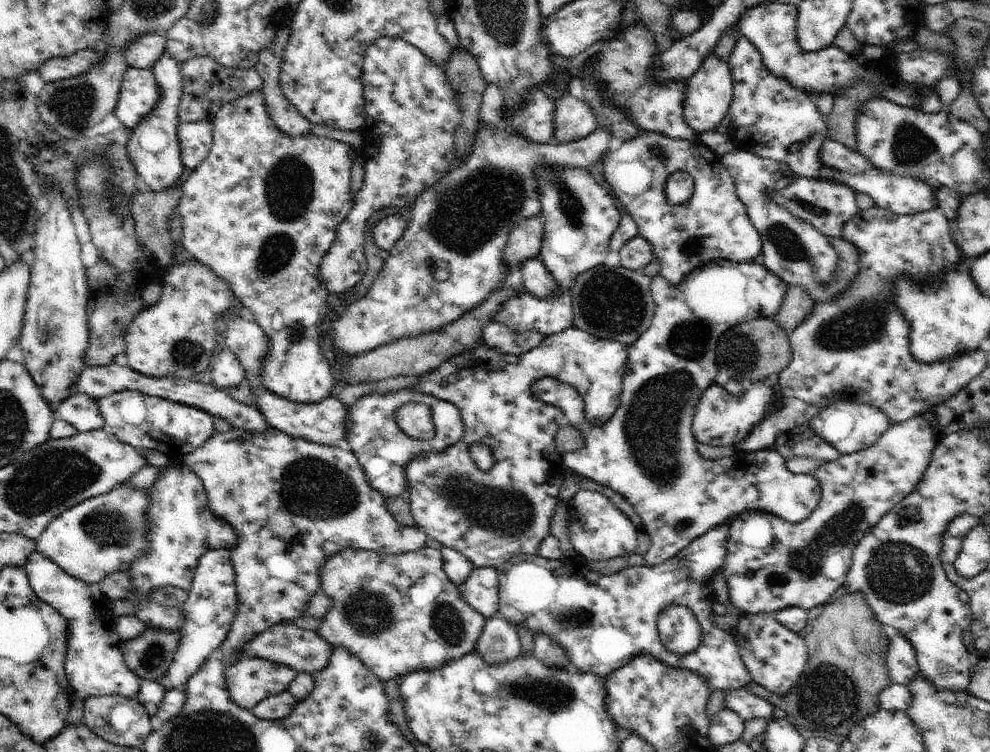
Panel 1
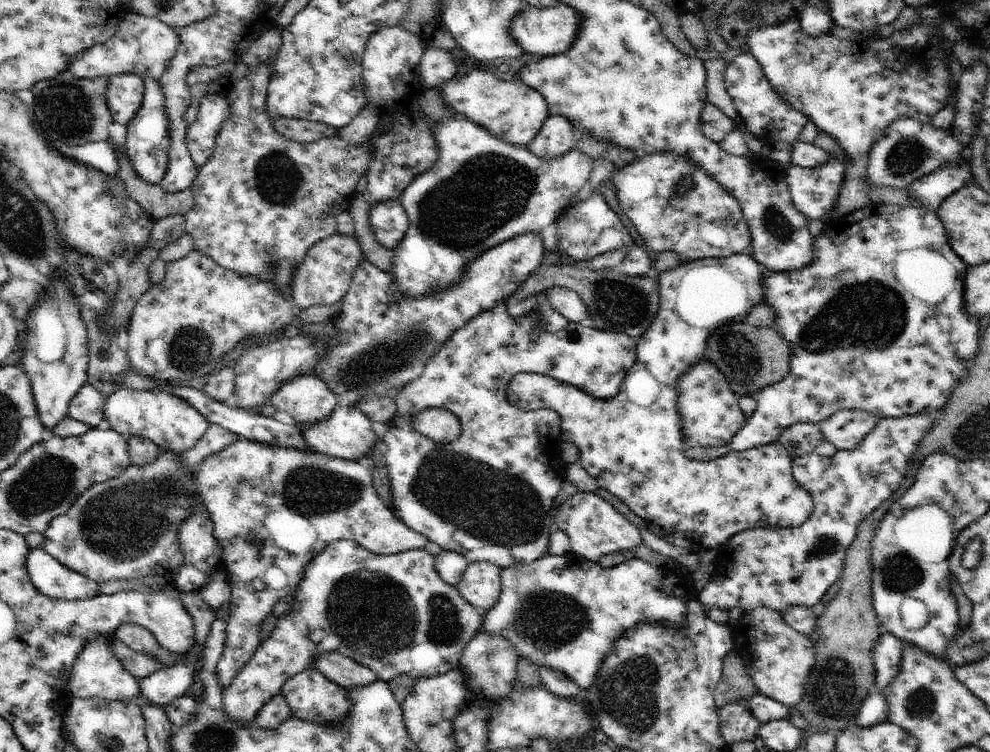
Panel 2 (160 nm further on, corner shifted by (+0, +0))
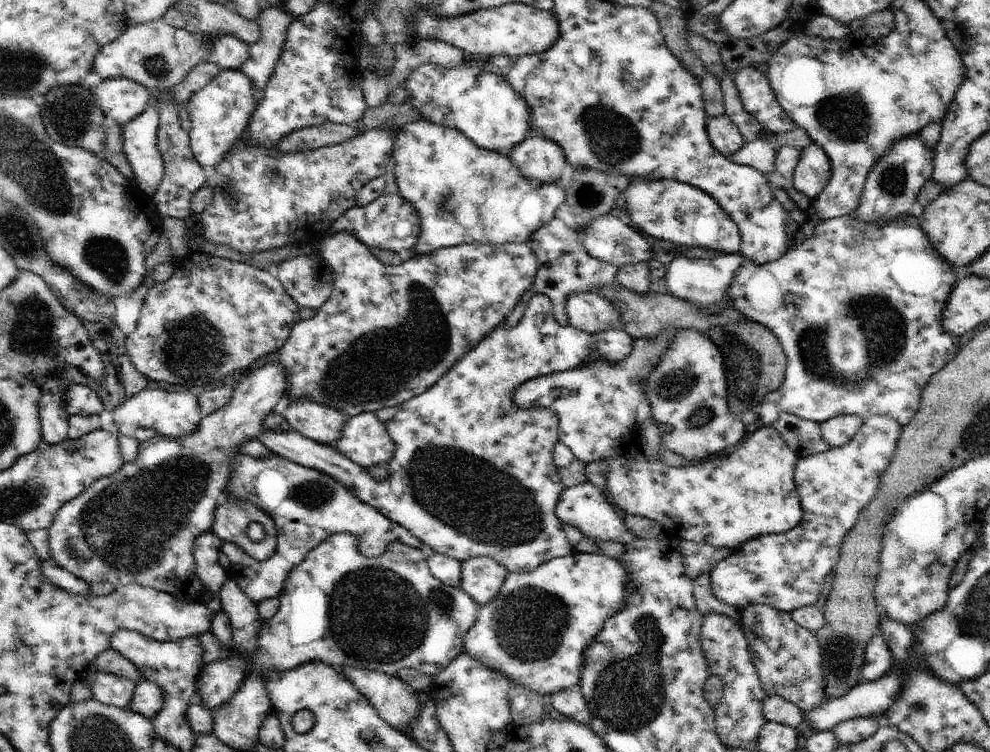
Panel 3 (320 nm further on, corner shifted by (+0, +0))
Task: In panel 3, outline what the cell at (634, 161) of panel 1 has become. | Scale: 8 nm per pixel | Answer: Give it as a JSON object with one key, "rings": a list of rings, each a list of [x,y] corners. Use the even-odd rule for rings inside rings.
{"rings":[[[632,179],[630,186],[624,191],[624,196],[627,212],[635,228],[650,238],[661,251],[663,243],[668,241],[689,247],[706,246],[724,255],[732,255],[741,248],[741,234],[737,224],[718,201],[701,188],[672,179]]]}

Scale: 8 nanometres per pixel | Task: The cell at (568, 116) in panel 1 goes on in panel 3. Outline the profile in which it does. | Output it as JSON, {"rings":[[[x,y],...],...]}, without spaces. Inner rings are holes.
{"rings":[[[543,136],[528,137],[507,154],[520,174],[533,183],[560,182],[567,164],[562,148]]]}

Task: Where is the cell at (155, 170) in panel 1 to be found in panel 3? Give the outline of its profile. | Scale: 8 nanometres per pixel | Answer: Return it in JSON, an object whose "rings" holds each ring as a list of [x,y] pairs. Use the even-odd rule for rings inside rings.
{"rings":[[[152,106],[121,127],[123,151],[132,167],[134,181],[152,197],[163,177],[163,158],[157,147],[159,110]]]}

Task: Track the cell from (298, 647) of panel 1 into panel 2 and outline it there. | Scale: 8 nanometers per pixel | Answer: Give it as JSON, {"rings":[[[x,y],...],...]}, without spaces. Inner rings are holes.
{"rings":[[[320,652],[314,658],[311,668],[316,668],[328,680],[345,689],[366,686],[366,684],[372,684],[379,680],[373,670],[350,657],[342,656],[339,652],[324,652],[324,654]]]}

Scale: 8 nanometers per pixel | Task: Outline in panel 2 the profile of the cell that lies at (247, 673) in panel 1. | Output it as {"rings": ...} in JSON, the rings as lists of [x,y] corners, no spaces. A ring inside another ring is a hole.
{"rings":[[[338,540],[328,544],[324,548],[323,552],[320,552],[313,560],[310,560],[308,566],[306,566],[305,576],[299,587],[300,593],[294,599],[294,602],[290,604],[290,612],[284,614],[282,618],[277,618],[276,627],[266,640],[261,641],[260,646],[254,652],[254,656],[246,662],[246,666],[234,676],[232,684],[228,688],[224,689],[224,714],[226,718],[230,718],[232,722],[236,724],[251,724],[258,714],[258,710],[268,704],[272,698],[276,695],[280,695],[280,690],[282,690],[282,685],[286,684],[288,680],[294,678],[300,672],[311,668],[314,664],[314,658],[322,652],[339,652],[342,656],[350,657],[352,660],[363,664],[374,671],[374,674],[378,676],[380,681],[389,683],[393,678],[400,676],[401,674],[413,674],[415,676],[427,676],[434,674],[439,676],[446,674],[446,672],[451,672],[452,670],[457,670],[460,666],[460,660],[462,654],[466,650],[466,646],[474,639],[480,632],[480,626],[482,626],[482,620],[484,620],[484,612],[475,608],[472,604],[469,604],[458,592],[457,588],[450,586],[448,582],[442,580],[442,576],[438,575],[436,572],[436,560],[435,556],[429,554],[424,549],[414,549],[408,552],[400,552],[396,555],[376,555],[369,552],[366,548],[357,544],[354,540]]]}

